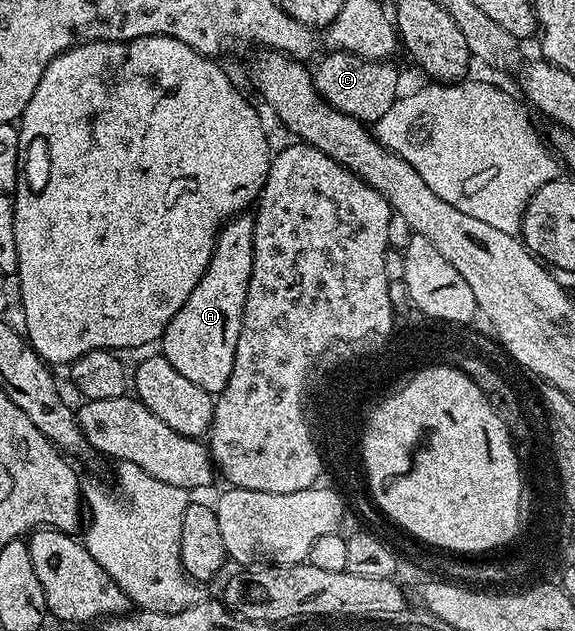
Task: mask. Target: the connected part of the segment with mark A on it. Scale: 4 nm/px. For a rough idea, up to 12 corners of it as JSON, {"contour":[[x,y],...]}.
{"contour":[[253,216],[228,220],[158,347],[226,389],[254,265]]}

